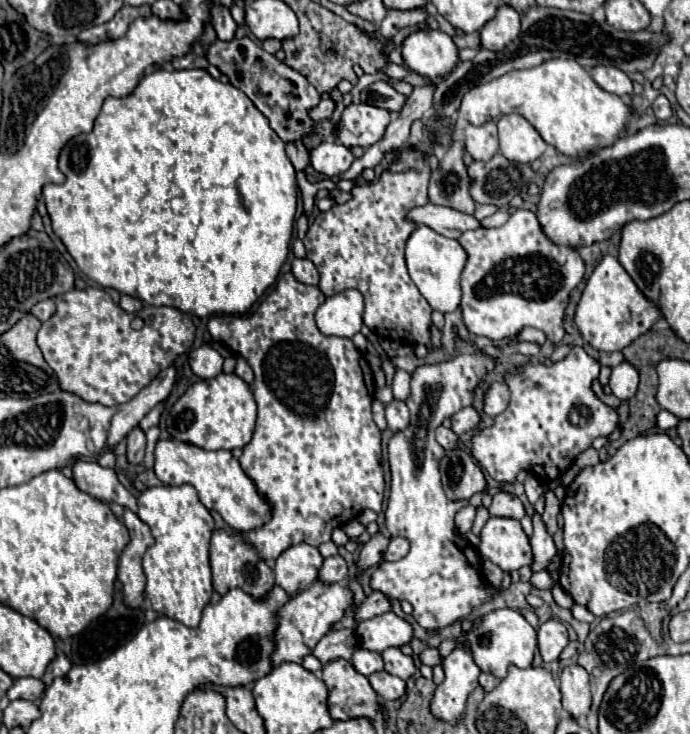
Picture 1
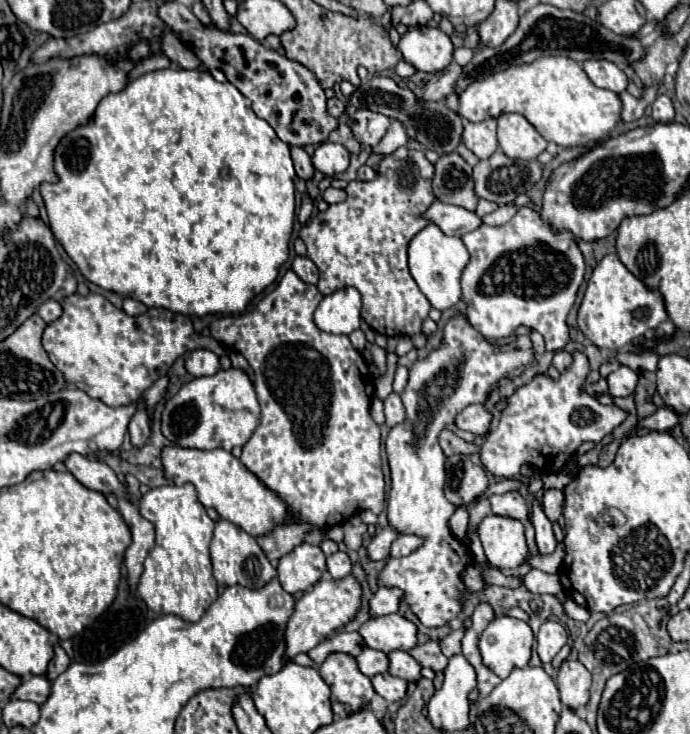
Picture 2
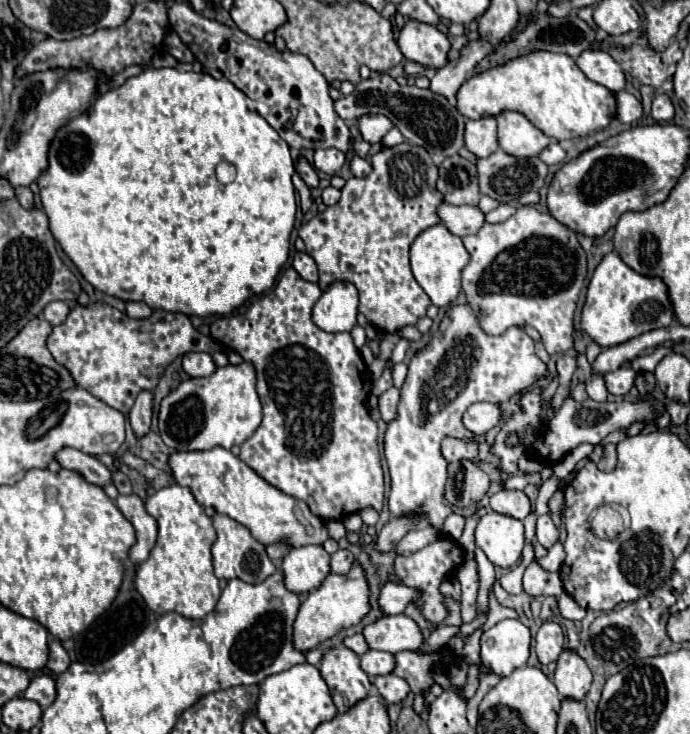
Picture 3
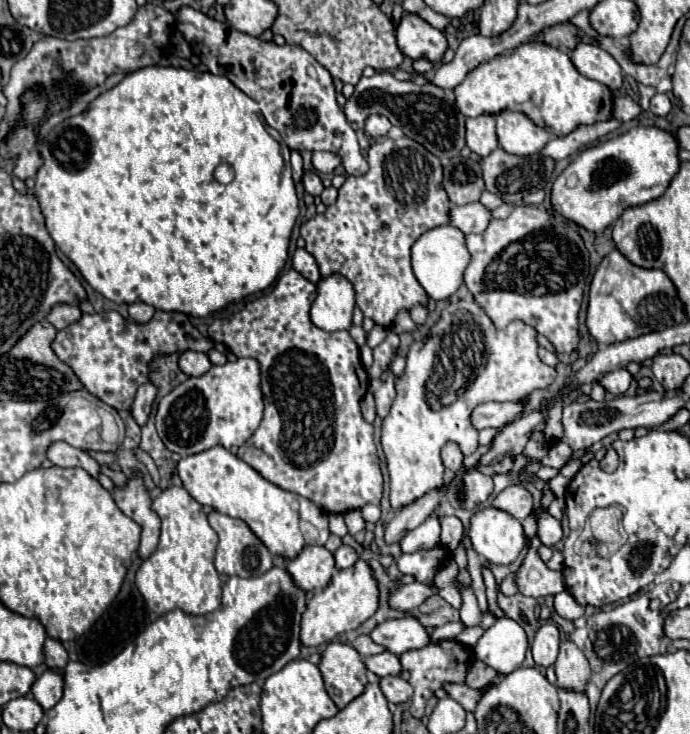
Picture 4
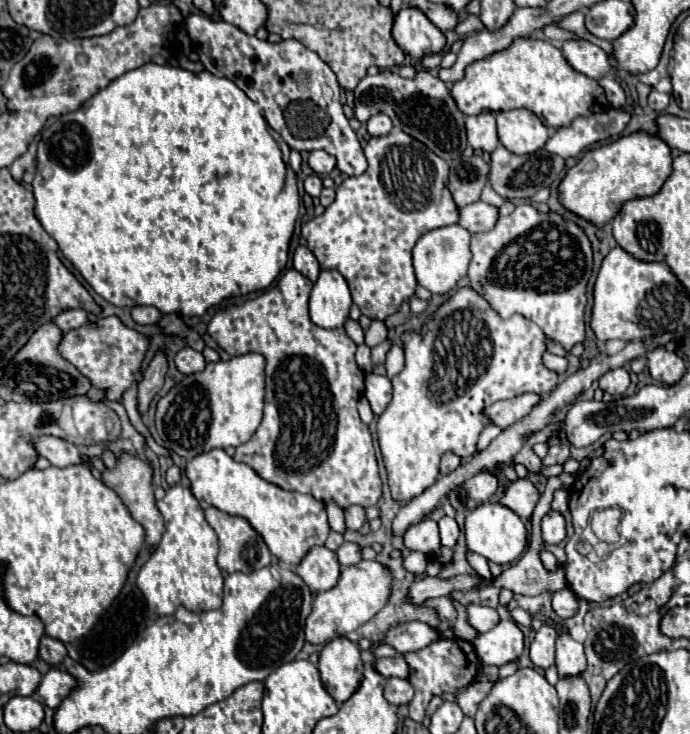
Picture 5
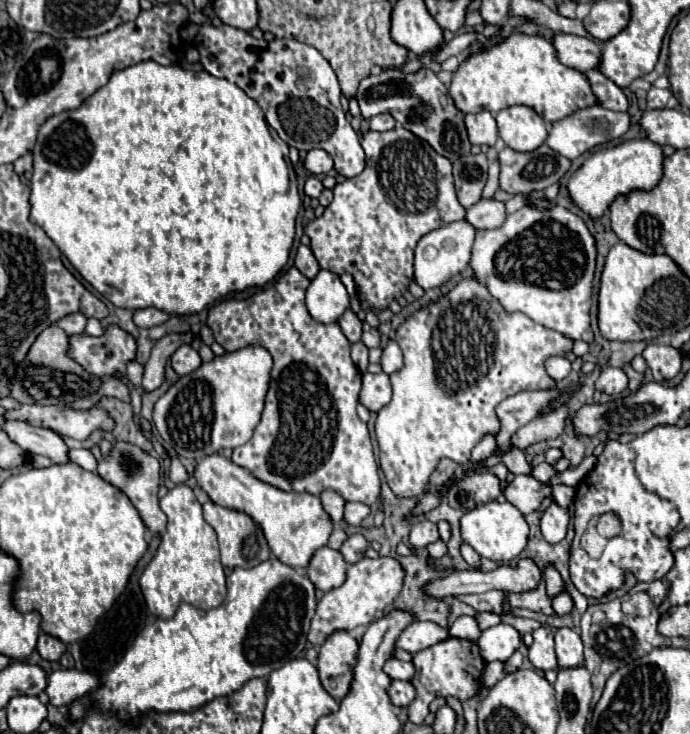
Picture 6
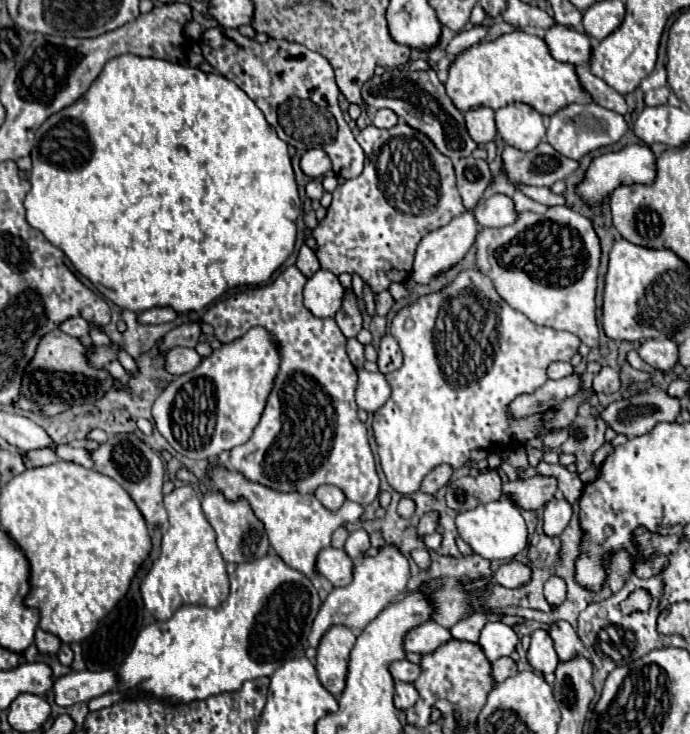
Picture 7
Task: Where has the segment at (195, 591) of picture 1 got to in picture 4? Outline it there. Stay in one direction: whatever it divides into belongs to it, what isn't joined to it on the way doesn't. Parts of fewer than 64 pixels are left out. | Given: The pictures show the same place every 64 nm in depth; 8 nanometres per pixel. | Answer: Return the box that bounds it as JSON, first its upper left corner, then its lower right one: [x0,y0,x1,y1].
[136,486,222,616]

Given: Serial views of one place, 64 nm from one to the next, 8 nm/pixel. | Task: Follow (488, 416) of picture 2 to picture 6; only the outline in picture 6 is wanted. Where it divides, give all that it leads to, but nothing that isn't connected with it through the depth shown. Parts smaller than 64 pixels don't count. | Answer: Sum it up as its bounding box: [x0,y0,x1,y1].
[496,386,568,454]

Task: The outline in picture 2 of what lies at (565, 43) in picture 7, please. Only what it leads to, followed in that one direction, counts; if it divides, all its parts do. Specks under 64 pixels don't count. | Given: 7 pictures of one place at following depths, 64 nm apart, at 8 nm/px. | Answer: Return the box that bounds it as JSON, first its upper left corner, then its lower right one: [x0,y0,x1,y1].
[582,60,628,94]

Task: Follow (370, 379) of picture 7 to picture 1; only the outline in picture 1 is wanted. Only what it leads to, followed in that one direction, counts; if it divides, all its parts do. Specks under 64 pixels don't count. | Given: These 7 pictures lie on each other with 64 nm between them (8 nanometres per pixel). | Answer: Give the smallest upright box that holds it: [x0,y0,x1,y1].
[386,400,410,432]

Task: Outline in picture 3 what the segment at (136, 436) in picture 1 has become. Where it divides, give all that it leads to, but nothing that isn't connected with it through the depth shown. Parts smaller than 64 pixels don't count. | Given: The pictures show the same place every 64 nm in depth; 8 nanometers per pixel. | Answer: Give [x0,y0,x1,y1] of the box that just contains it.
[128,390,152,436]

